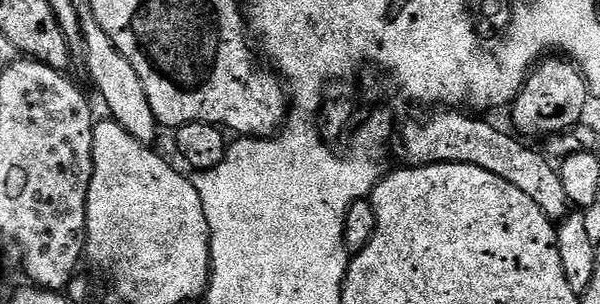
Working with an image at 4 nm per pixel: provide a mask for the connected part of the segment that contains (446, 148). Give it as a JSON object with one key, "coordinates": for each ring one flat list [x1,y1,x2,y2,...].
{"coordinates":[[437,111,434,117,426,121,409,121,400,126,401,153,410,166,455,163,456,165,474,165,507,179,511,187,519,187,523,195,535,202,535,207,543,211,549,220,560,223,570,216,571,206,567,199,567,190,563,187,561,170,540,148,532,149,520,136,512,132,504,133,496,129,489,121,480,121,480,116,465,111]]}

